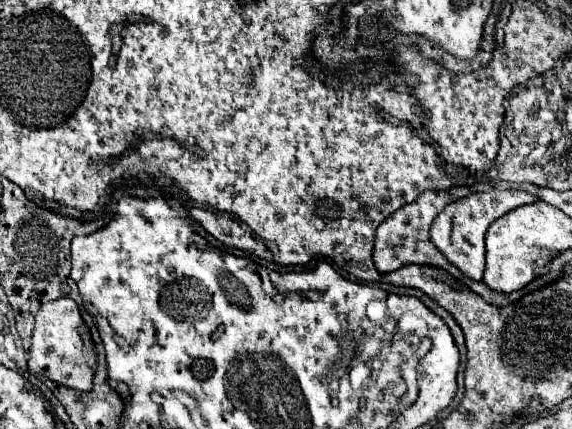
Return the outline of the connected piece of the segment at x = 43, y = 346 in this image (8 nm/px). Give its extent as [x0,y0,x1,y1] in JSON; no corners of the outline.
[28,299,94,391]

